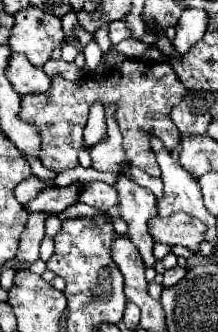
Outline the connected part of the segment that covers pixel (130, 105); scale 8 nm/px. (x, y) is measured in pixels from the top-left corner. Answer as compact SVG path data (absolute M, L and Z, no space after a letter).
M127 59L117 69L113 69L109 75L89 75L89 77L83 77L83 79L77 79L77 81L67 81L63 79L61 75L55 75L51 77L51 89L41 93L41 95L23 95L21 99L21 119L25 119L25 123L33 123L37 129L39 129L39 135L41 135L41 163L45 167L51 167L55 169L57 173L61 171L67 171L67 169L73 169L79 165L77 161L77 153L81 149L85 149L85 143L83 143L83 129L85 129L85 123L87 123L87 117L89 117L89 107L93 103L101 103L103 107L109 107L109 105L115 105L115 121L119 123L119 129L121 129L121 135L123 135L123 149L129 153L131 151L131 163L141 167L145 173L149 175L155 175L159 177L161 175L161 169L157 167L157 159L153 155L153 149L151 149L151 137L159 137L165 141L169 141L169 137L173 137L173 145L177 145L181 141L181 133L173 127L173 121L169 119L169 111L181 103L181 99L185 97L185 85L177 79L173 67L169 63L145 63L141 59Z

